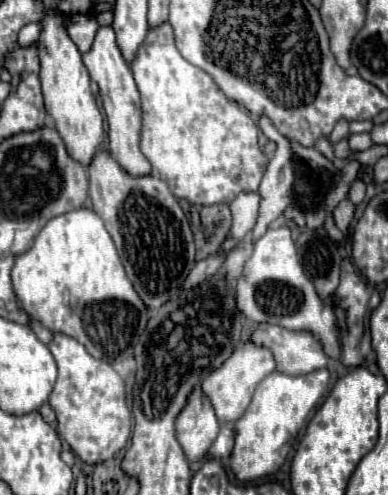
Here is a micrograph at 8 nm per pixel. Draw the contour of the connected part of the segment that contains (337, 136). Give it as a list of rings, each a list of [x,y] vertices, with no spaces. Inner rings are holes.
[[[339,121],[339,123],[335,125],[335,129],[333,129],[333,133],[331,133],[327,139],[329,139],[329,143],[333,145],[333,143],[345,139],[347,135],[349,135],[349,123],[347,123],[347,121]]]

